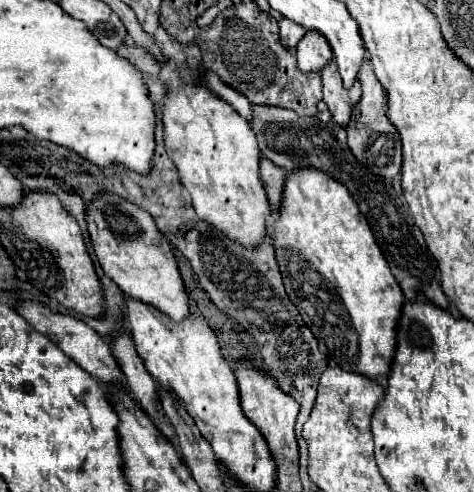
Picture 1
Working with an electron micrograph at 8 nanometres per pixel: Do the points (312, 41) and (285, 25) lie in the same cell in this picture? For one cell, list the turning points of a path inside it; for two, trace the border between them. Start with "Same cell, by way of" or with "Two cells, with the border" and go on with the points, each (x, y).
Two cells, with the border (294, 51), (297, 47), (297, 44), (300, 43), (301, 38), (303, 38), (303, 36), (307, 33), (307, 30)

